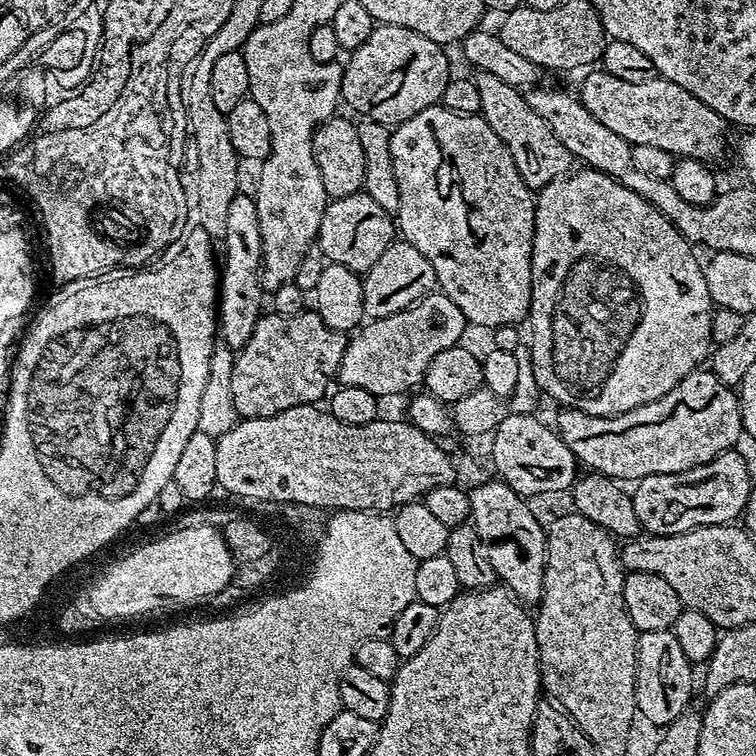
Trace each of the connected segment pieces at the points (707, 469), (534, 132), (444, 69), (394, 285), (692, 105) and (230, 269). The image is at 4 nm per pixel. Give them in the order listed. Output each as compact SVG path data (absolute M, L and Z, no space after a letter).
M729 450L718 454L710 462L702 466L694 466L690 470L682 470L674 474L654 474L635 481L630 495L634 502L634 514L638 514L638 522L645 533L654 536L682 534L686 530L694 530L711 524L730 524L739 521L744 514L750 494L754 491L754 477L747 469L742 454Z
M477 71L474 76L478 86L478 94L482 94L482 115L485 122L502 138L506 150L510 150L510 158L514 158L514 166L524 176L526 186L533 190L544 188L551 180L567 177L574 168L574 158L554 138L554 130L546 126L546 122L537 112L530 110L527 95L514 86L506 86L502 78L494 78L494 74Z
M377 23L372 29L370 38L366 38L366 42L362 42L362 46L358 46L351 52L347 57L348 64L343 65L344 77L342 78L342 90L340 91L341 101L345 105L349 104L354 111L357 112L357 117L363 118L365 120L373 120L374 122L382 122L389 126L395 126L406 122L410 118L414 118L414 114L422 114L422 110L427 108L435 108L440 104L440 99L442 94L446 90L450 79L450 73L448 73L448 56L445 49L438 42L434 42L430 38L426 38L422 34L418 34L414 30L406 30L406 26L394 26L393 24L381 24Z
M403 238L393 239L392 244L386 246L382 258L378 258L378 262L374 262L374 266L370 266L370 270L363 273L362 279L362 302L368 320L386 318L390 314L398 314L411 308L437 287L434 266L430 266L426 254L421 254Z
M589 71L580 84L578 95L582 106L630 145L658 146L674 158L713 162L724 152L724 135L730 131L728 121L722 119L706 102L698 102L690 90L682 90L674 82L657 78L650 82L622 82L614 74Z
M238 194L230 202L230 218L222 237L222 295L218 300L218 336L227 347L239 350L250 342L254 326L258 326L266 308L266 289L260 281L262 266L262 234L258 230L258 210L251 195Z

